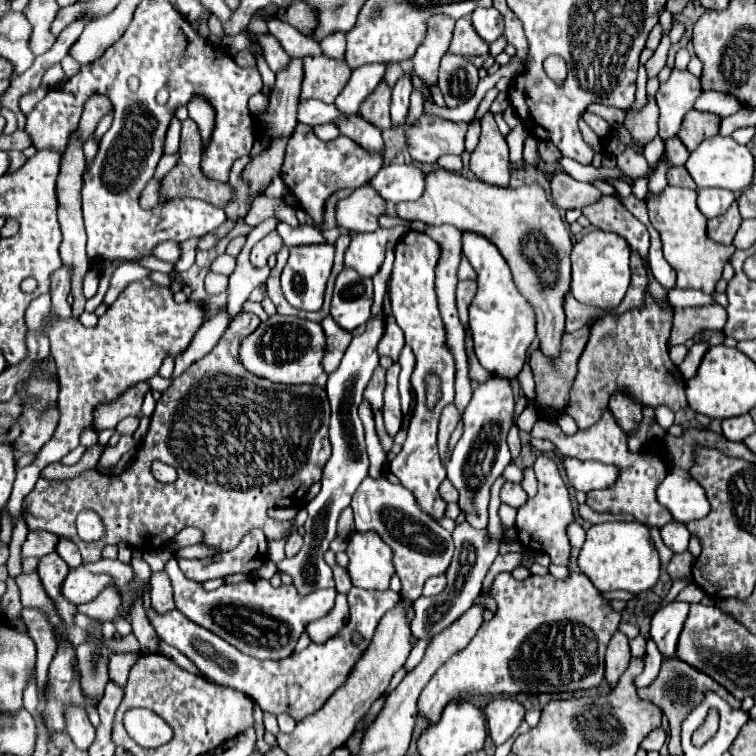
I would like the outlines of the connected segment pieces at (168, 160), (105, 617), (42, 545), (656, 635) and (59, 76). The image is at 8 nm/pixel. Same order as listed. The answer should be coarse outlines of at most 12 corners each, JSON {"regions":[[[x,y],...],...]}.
{"regions":[[[164,155],[156,167],[156,177],[162,179],[176,165],[178,155]],[[114,588],[78,607],[88,617],[114,621],[122,598]],[[30,531],[22,559],[54,551],[58,537],[50,531]],[[672,601],[652,617],[650,637],[664,657],[676,651],[690,604]],[[62,67],[48,69],[42,87],[58,87],[66,81]]]}

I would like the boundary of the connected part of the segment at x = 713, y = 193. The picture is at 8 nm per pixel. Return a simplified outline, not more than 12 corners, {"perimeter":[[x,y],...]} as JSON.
{"perimeter":[[698,189],[698,209],[708,219],[734,199],[728,189]]}

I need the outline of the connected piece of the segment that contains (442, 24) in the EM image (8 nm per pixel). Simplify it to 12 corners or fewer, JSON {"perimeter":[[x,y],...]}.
{"perimeter":[[434,15],[412,67],[428,93],[448,51],[454,19]]}

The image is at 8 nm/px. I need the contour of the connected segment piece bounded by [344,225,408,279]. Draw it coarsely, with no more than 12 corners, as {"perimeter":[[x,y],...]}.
{"perimeter":[[406,225],[350,233],[344,257],[372,279],[384,263],[386,245],[398,243]]}

